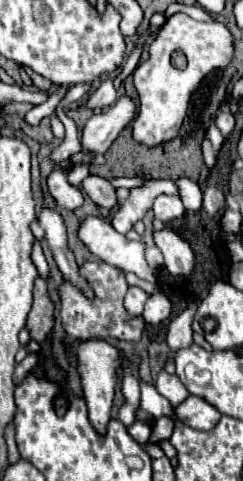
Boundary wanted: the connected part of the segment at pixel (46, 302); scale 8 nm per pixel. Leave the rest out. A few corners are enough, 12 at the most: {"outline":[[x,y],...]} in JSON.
{"outline":[[37,277],[27,317],[31,339],[43,343],[55,323],[47,283]]}

